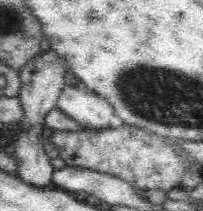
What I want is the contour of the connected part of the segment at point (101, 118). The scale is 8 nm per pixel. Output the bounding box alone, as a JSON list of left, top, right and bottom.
[57,83,115,129]

